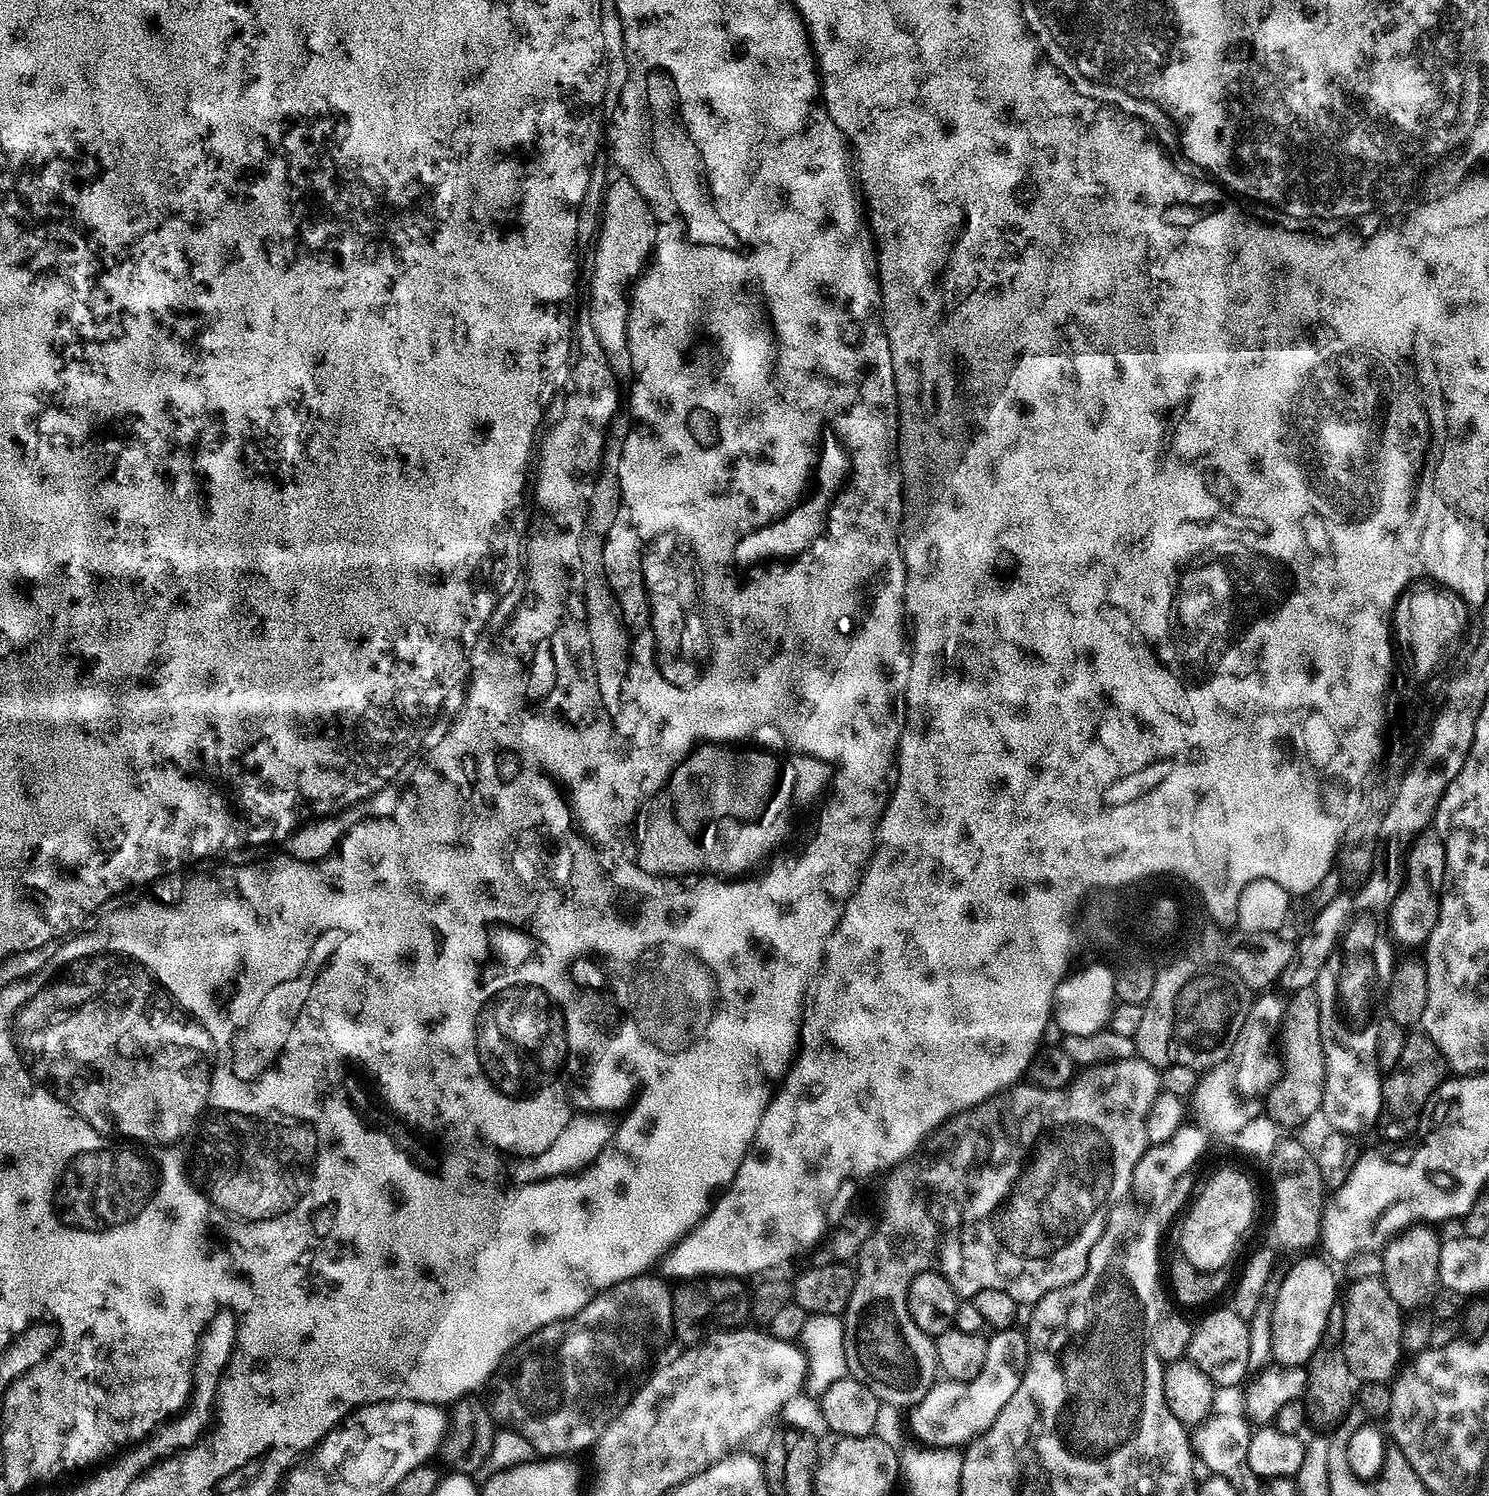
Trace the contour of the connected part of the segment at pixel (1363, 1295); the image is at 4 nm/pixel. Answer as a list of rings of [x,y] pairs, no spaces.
[[[1380,1276],[1374,1278],[1358,1278],[1351,1281],[1347,1285],[1348,1289],[1342,1292],[1342,1307],[1344,1309],[1344,1317],[1342,1318],[1342,1354],[1346,1358],[1346,1366],[1352,1371],[1353,1377],[1357,1381],[1369,1384],[1370,1382],[1378,1382],[1383,1384],[1391,1381],[1395,1377],[1402,1357],[1402,1334],[1405,1317],[1402,1310],[1398,1306],[1398,1302],[1394,1302],[1394,1298],[1390,1298],[1390,1290],[1386,1290],[1383,1279]]]

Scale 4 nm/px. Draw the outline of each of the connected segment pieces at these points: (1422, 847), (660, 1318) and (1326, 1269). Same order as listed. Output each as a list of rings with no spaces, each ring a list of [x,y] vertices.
[[[1429,830],[1421,834],[1420,837],[1412,843],[1408,850],[1406,863],[1404,865],[1404,887],[1400,889],[1395,902],[1390,906],[1392,912],[1392,932],[1404,944],[1423,945],[1429,934],[1434,930],[1438,922],[1440,913],[1440,893],[1444,890],[1444,875],[1446,874],[1446,850],[1442,838],[1435,830]]]
[[[652,1275],[618,1282],[613,1288],[598,1293],[577,1316],[539,1328],[533,1336],[512,1349],[490,1381],[493,1421],[501,1429],[520,1434],[544,1458],[564,1458],[572,1454],[568,1452],[591,1449],[606,1426],[614,1422],[641,1384],[665,1359],[664,1351],[674,1344],[672,1288]]]
[[[1312,1254],[1301,1255],[1297,1259],[1301,1260],[1290,1265],[1288,1273],[1280,1276],[1281,1285],[1278,1287],[1272,1319],[1272,1360],[1280,1366],[1307,1365],[1308,1359],[1324,1337],[1330,1310],[1338,1304],[1333,1265],[1319,1255],[1308,1255]]]

